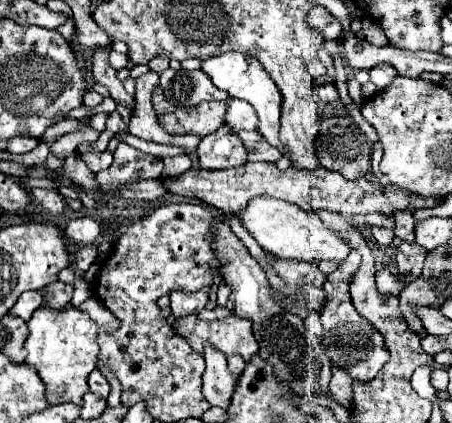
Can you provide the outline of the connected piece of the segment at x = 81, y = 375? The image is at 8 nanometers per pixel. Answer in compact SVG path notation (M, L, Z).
M43 304L39 310L33 312L29 326L29 338L25 342L25 364L33 366L39 378L45 384L45 394L49 404L59 402L73 402L81 406L83 394L89 390L87 376L95 370L97 360L97 322L93 322L87 314L79 312L77 308L67 310L53 310Z

